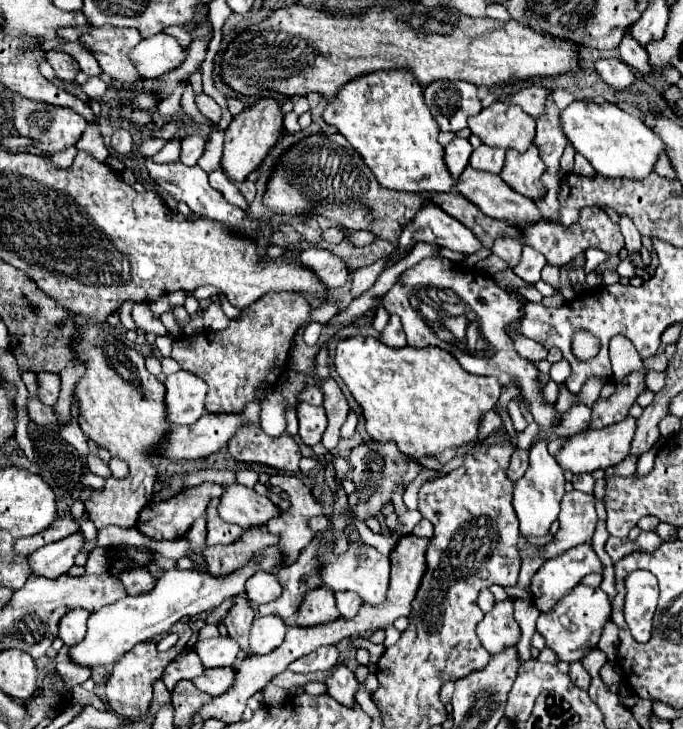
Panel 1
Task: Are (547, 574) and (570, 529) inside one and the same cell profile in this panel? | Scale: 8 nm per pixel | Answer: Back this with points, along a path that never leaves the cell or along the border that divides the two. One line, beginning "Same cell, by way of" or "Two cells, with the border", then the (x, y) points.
Two cells, with the border (545, 560), (555, 559), (555, 556), (563, 555), (567, 550), (570, 550), (575, 546), (579, 546), (579, 544), (584, 544), (587, 542), (591, 543)

